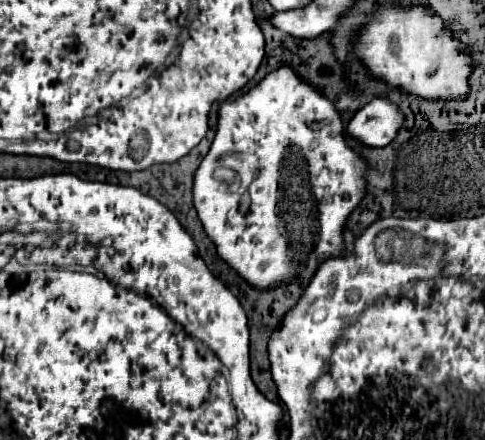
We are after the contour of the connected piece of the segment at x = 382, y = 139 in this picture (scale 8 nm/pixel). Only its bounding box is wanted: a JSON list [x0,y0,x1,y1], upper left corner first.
[347,99,403,147]

